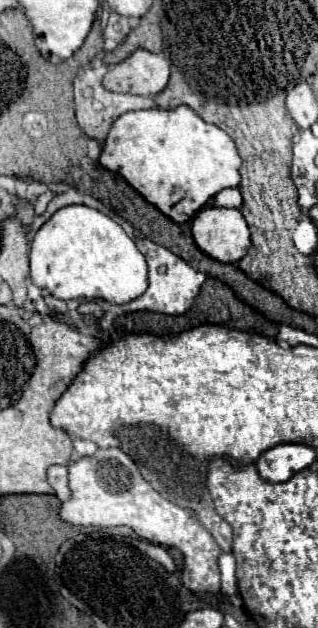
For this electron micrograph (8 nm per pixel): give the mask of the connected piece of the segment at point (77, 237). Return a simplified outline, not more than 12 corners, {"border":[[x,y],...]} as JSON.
{"border":[[64,206],[30,244],[30,276],[62,300],[124,304],[146,258],[112,218]]}

